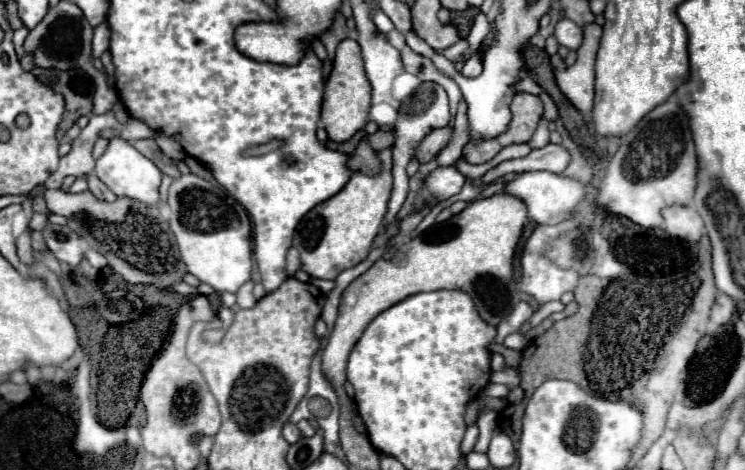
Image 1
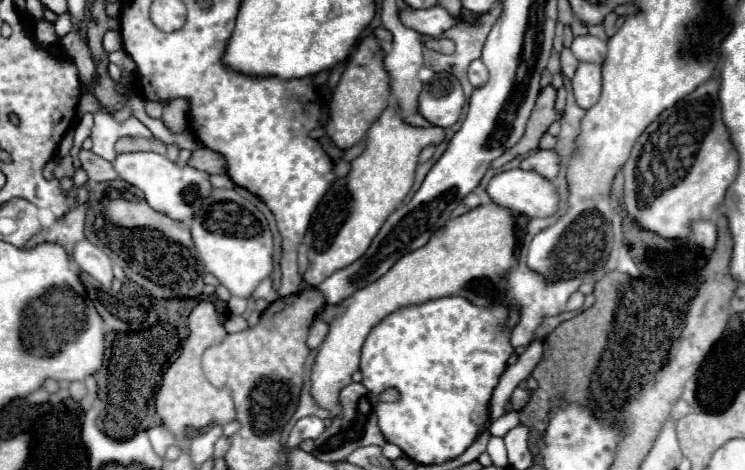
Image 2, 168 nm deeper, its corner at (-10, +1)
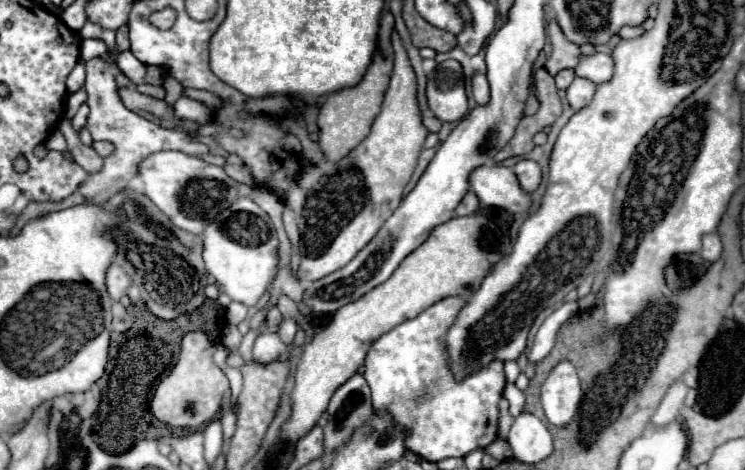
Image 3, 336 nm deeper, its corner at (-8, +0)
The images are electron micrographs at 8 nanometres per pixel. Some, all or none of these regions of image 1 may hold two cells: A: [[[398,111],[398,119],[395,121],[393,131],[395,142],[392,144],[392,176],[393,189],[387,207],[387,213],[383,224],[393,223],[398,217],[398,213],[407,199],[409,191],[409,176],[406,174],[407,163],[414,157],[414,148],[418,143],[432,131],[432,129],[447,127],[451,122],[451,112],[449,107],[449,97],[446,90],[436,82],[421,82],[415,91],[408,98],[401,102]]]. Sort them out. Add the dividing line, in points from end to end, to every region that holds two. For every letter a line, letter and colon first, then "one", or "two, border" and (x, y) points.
A: one

